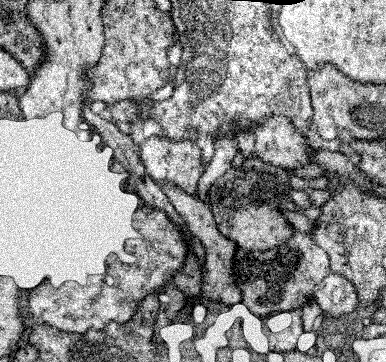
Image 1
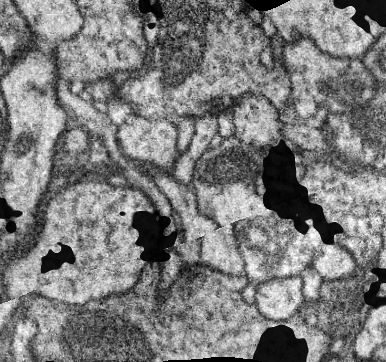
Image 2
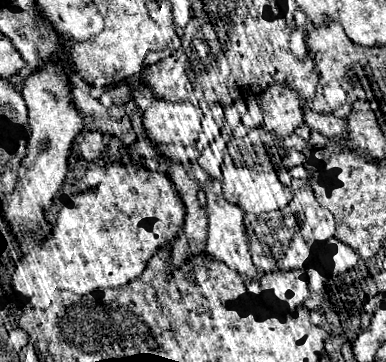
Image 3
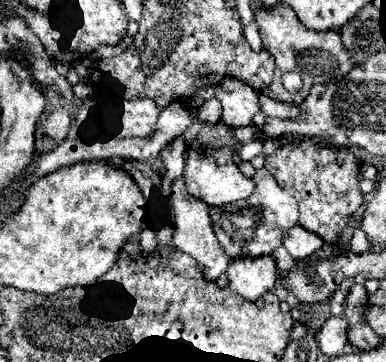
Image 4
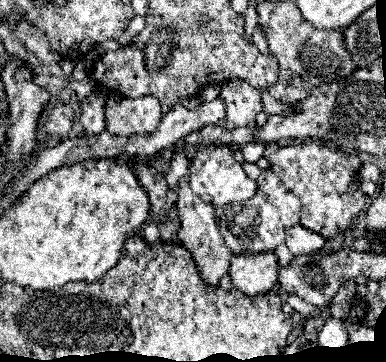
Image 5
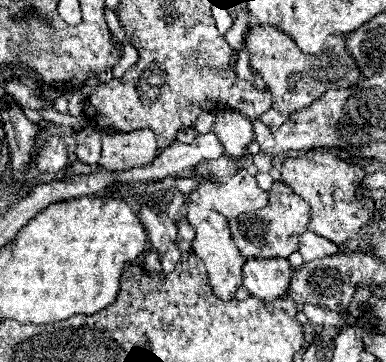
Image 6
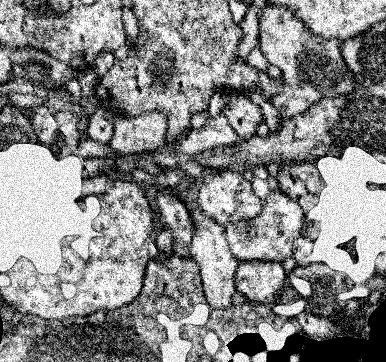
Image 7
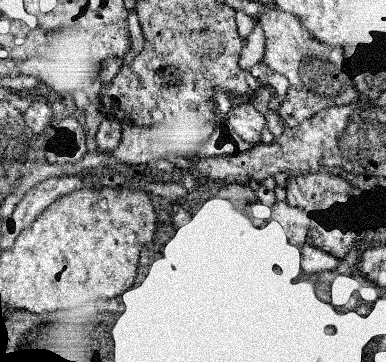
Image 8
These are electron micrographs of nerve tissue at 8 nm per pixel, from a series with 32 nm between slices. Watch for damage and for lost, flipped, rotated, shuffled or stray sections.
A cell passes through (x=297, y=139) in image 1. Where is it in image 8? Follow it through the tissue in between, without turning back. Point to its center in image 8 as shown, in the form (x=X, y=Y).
(x=249, y=123)

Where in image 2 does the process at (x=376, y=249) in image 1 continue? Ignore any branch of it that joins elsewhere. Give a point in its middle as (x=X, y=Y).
(x=357, y=200)

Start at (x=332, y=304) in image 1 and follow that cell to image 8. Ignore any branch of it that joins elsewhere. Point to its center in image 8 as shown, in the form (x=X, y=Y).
(x=313, y=261)

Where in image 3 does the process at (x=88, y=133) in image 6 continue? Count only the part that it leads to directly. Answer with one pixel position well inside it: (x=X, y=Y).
(x=126, y=134)

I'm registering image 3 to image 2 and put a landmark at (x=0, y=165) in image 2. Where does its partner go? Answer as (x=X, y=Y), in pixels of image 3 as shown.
(x=17, y=166)

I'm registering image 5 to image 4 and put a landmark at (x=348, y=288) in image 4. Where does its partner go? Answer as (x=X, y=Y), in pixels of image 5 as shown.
(x=350, y=289)

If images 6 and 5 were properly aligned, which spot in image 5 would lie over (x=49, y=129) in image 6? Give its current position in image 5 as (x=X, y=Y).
(x=53, y=94)

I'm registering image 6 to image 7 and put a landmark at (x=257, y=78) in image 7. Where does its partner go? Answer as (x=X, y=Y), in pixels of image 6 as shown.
(x=243, y=94)

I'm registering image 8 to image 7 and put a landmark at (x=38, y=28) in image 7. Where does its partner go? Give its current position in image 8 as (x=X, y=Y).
(x=45, y=36)

